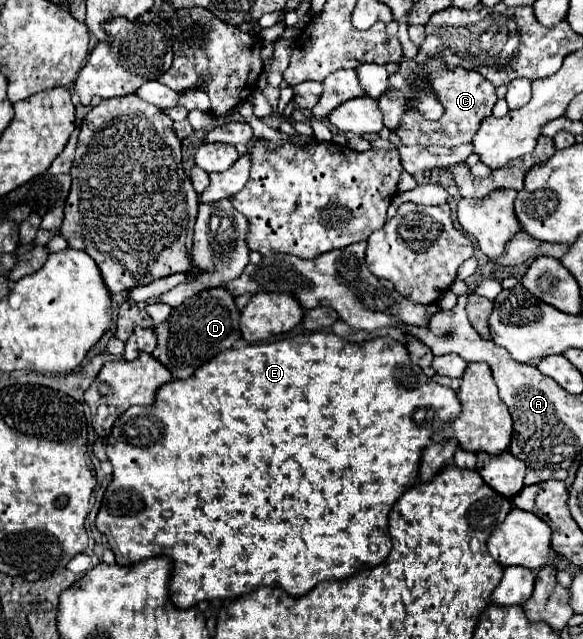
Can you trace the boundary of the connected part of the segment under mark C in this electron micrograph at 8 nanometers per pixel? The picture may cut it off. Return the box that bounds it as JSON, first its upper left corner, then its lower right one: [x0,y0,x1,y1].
[397,63,497,147]

